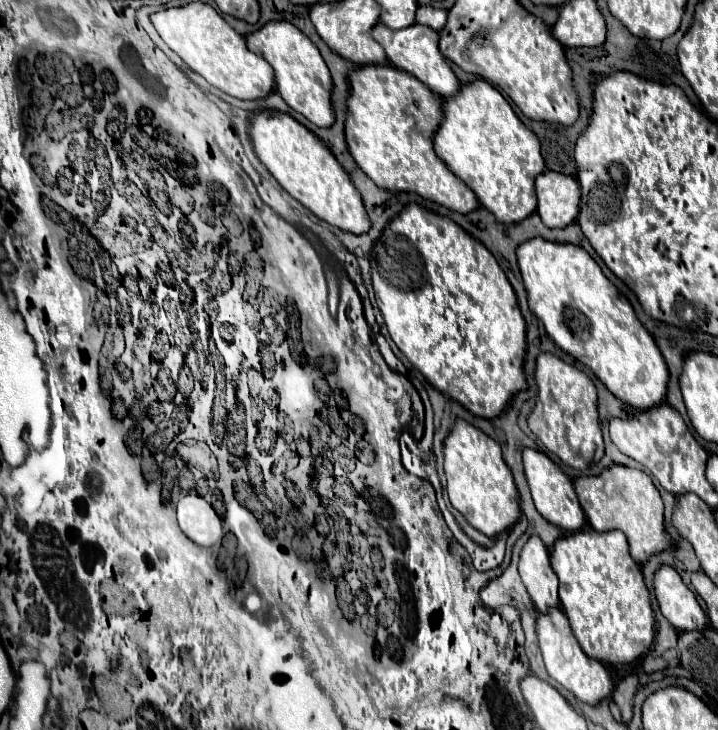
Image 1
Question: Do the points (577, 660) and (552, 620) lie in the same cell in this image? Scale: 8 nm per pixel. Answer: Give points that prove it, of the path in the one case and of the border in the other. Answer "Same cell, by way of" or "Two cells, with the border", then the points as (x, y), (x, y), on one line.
Same cell, by way of (575, 647)

